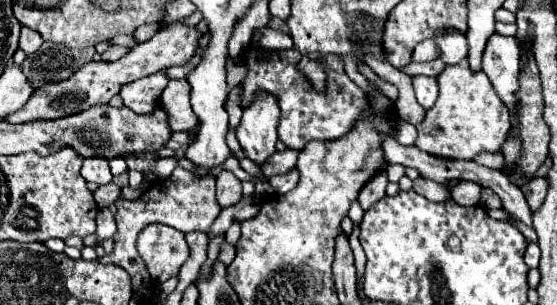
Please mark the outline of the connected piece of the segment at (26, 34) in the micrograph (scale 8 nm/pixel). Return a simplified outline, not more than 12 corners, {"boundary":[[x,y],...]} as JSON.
{"boundary":[[21,28],[19,48],[33,54],[43,44],[39,32]]}

